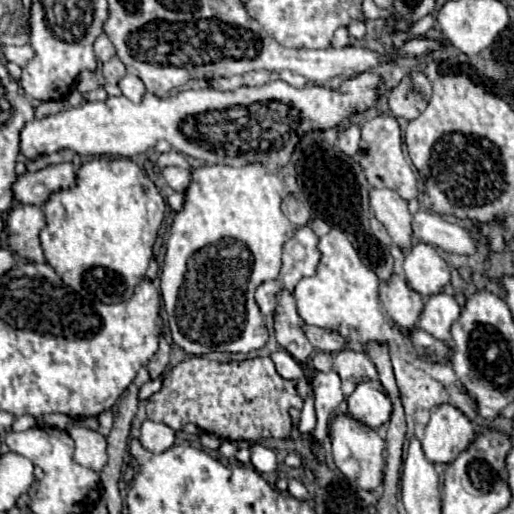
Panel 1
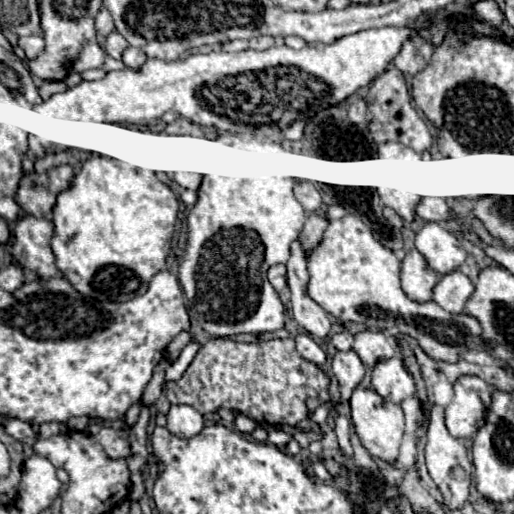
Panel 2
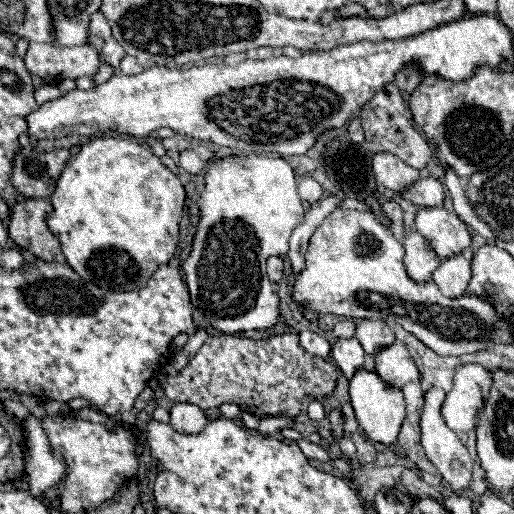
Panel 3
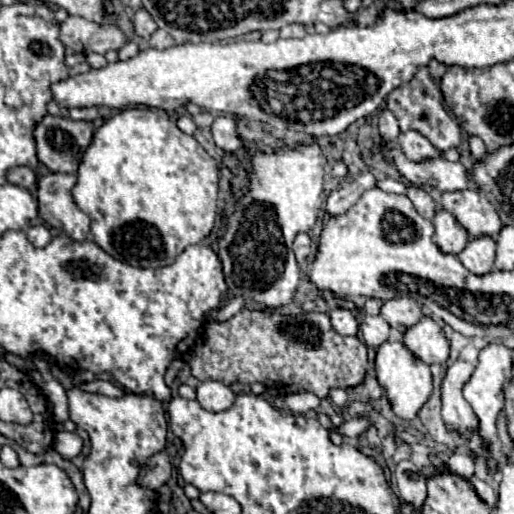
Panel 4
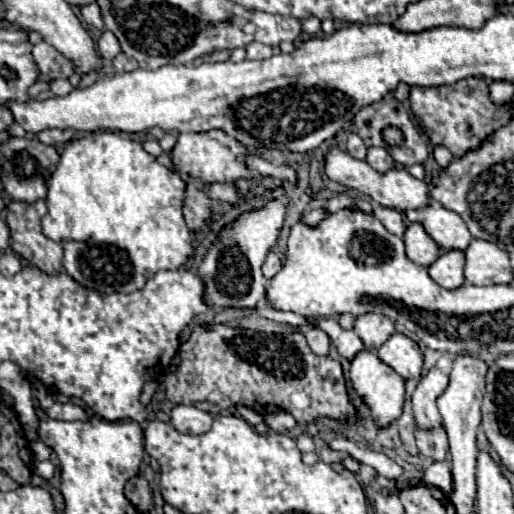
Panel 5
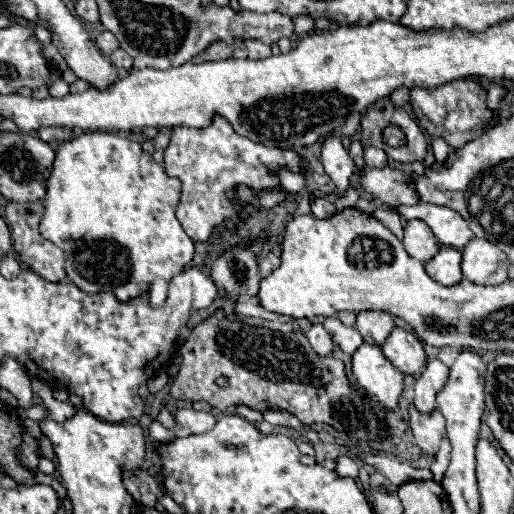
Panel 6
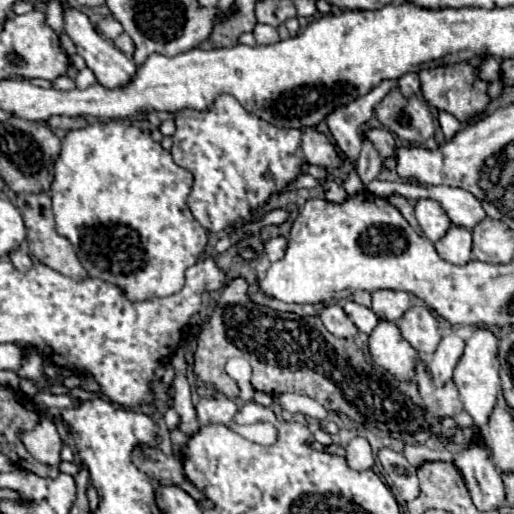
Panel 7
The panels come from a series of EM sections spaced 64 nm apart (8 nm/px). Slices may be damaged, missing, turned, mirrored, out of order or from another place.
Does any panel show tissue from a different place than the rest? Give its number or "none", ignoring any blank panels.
none

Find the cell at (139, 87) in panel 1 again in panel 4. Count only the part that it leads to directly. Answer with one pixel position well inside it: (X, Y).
(161, 40)

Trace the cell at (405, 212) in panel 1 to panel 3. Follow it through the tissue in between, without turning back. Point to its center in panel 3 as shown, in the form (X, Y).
(391, 173)

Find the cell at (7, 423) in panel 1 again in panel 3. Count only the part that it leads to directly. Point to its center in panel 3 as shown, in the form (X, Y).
(15, 409)

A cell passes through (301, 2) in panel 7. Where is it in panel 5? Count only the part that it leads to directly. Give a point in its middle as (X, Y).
(312, 27)

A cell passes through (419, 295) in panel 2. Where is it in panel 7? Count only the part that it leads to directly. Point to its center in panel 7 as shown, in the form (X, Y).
(435, 221)

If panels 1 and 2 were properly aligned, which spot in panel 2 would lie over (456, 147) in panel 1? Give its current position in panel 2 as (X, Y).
(465, 94)

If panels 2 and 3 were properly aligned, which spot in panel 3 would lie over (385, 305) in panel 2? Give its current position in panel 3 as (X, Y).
(386, 295)

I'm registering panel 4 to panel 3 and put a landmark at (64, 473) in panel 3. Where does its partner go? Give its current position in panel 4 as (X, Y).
(88, 447)

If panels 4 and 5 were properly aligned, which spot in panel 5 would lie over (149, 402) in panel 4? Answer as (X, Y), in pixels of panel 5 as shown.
(124, 426)

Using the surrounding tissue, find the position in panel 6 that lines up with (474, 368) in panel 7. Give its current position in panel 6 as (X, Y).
(458, 387)

